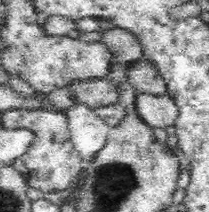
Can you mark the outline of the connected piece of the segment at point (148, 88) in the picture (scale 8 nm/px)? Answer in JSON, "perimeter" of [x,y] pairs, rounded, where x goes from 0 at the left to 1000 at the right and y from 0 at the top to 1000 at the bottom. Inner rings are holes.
{"perimeter":[[[713,278],[651,283],[612,325],[612,382],[665,443],[794,448],[799,401],[746,311]]]}

